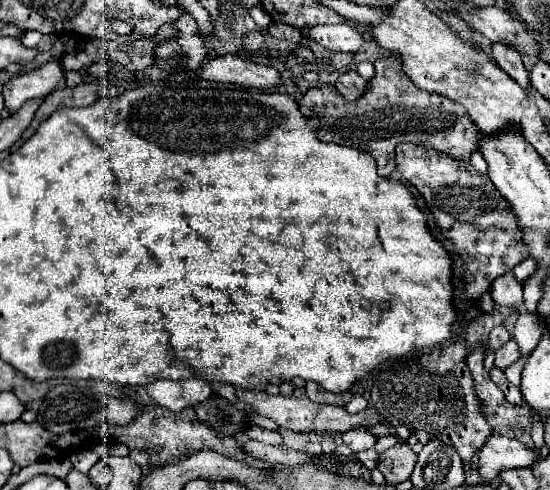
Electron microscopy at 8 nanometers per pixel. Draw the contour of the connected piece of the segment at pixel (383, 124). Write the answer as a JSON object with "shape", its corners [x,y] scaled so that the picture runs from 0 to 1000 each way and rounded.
{"shape":[[[705,114],[695,118],[687,127],[680,127],[680,159],[669,167],[669,184],[665,192],[658,192],[647,208],[629,208],[622,204],[622,192],[611,184],[607,171],[593,171],[593,176],[578,176],[578,180],[564,180],[549,200],[545,200],[545,229],[553,237],[578,237],[585,257],[582,257],[582,286],[589,290],[611,290],[611,294],[629,294],[629,298],[644,298],[655,306],[665,306],[680,318],[684,335],[687,335],[687,355],[691,359],[709,359],[709,351],[720,343],[716,335],[716,302],[727,290],[756,290],[756,294],[771,294],[782,302],[793,302],[800,310],[811,310],[818,322],[836,327],[836,331],[855,331],[855,318],[862,310],[869,310],[869,294],[873,294],[873,269],[865,261],[862,249],[855,249],[855,237],[847,237],[847,220],[840,220],[840,212],[833,208],[818,208],[807,196],[796,192],[778,192],[764,180],[756,180],[749,171],[749,163],[731,147],[731,122]]]}

